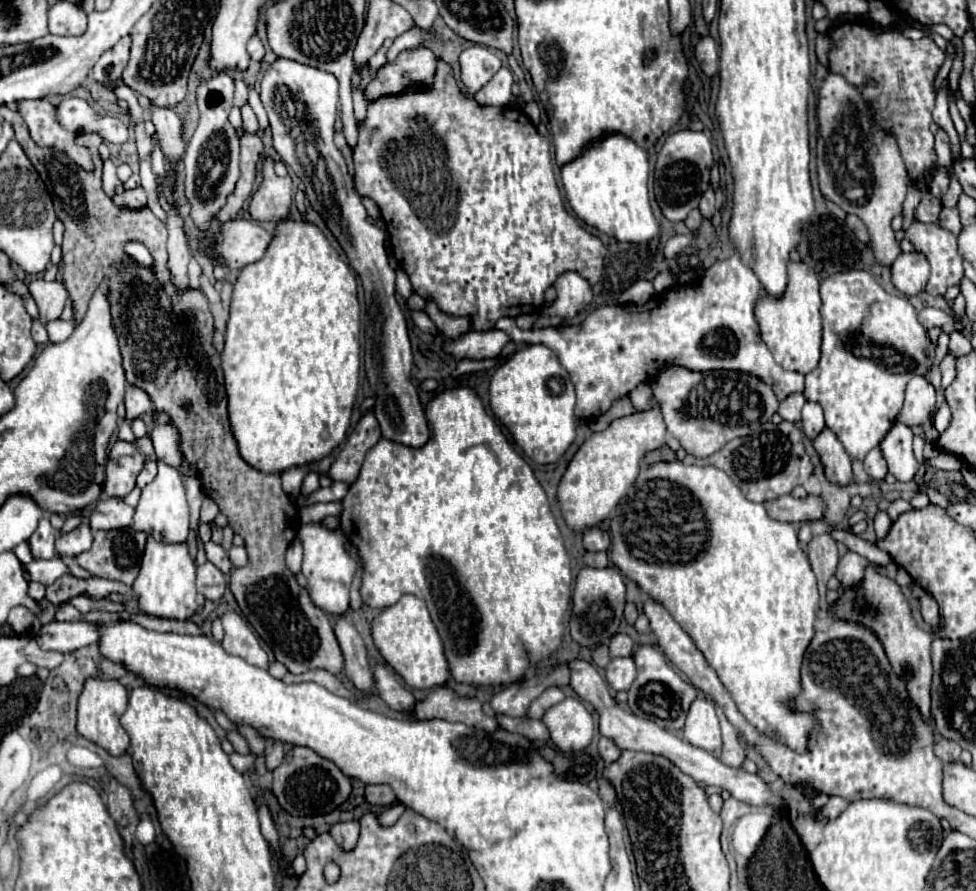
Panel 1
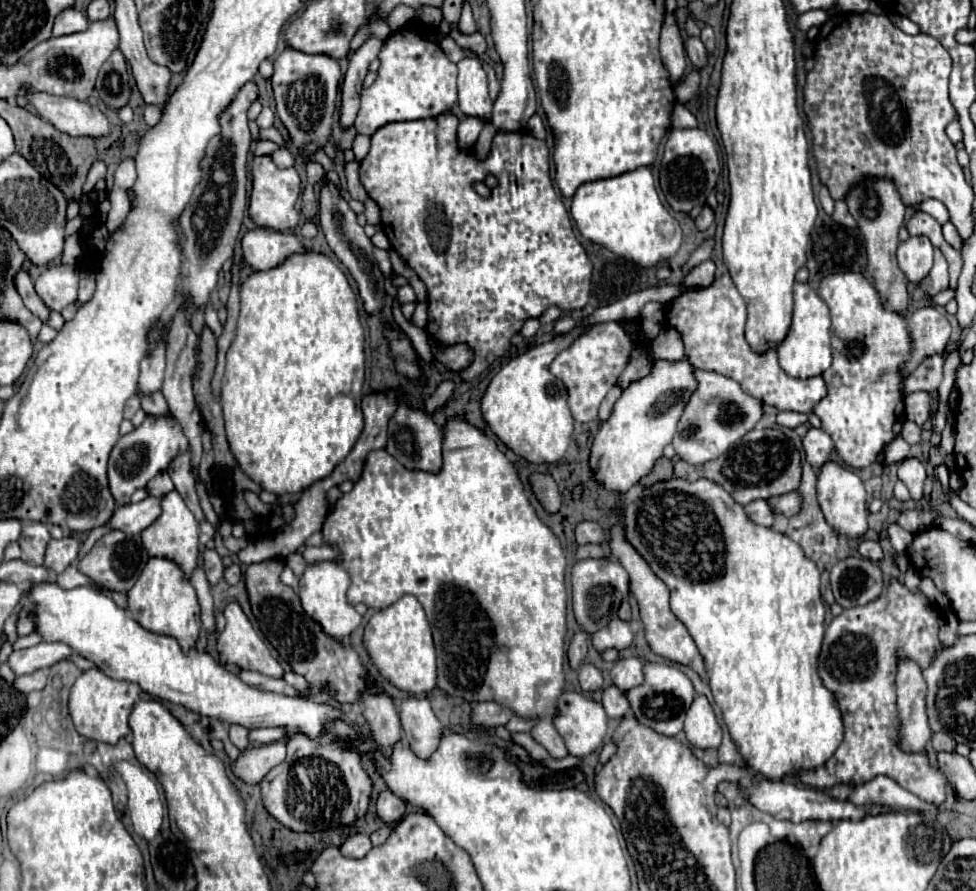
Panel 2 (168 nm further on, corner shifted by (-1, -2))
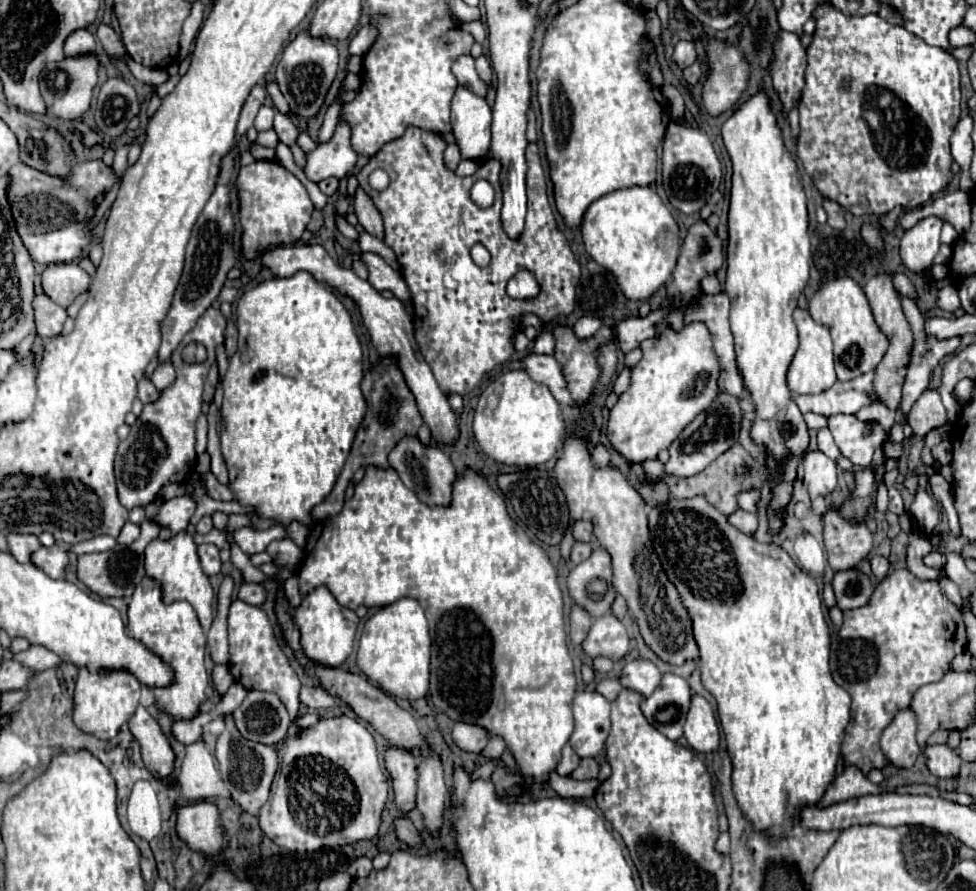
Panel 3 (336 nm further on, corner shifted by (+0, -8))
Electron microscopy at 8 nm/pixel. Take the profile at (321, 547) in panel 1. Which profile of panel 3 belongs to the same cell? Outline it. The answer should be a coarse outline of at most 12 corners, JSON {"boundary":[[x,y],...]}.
{"boundary":[[316,587],[294,611],[302,651],[334,669],[352,653],[360,619]]}

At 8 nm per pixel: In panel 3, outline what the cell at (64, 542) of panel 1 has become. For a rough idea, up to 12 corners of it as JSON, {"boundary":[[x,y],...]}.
{"boundary":[[58,545],[40,547],[32,563],[48,577],[62,579],[68,553]]}

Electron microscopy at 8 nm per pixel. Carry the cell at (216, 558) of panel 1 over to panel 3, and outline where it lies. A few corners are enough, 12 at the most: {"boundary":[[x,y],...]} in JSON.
{"boundary":[[242,583],[238,599],[260,607],[266,589],[260,583]]}

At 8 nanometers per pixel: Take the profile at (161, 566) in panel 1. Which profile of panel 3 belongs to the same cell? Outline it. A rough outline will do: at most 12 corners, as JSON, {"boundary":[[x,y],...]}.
{"boundary":[[144,577],[128,635],[174,671],[150,687],[176,721],[206,701],[206,635],[192,605]]}

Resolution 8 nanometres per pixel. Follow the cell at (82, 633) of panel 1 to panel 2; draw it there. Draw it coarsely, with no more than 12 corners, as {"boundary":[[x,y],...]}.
{"boundary":[[41,641],[13,651],[15,675],[55,665],[73,655],[69,645]]}

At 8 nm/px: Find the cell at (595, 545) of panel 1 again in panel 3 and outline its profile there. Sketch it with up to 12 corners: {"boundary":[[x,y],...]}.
{"boundary":[[574,521],[572,537],[588,543],[592,537],[590,521]]}

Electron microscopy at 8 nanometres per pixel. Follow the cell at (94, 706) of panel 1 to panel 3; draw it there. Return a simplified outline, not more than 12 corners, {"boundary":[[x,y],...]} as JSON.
{"boundary":[[80,667],[74,723],[112,739],[140,699],[124,669]]}

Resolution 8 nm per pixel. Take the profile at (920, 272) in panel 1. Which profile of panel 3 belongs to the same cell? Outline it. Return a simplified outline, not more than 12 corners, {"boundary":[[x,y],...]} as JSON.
{"boundary":[[920,219],[904,233],[900,257],[924,275],[940,249],[944,219]]}

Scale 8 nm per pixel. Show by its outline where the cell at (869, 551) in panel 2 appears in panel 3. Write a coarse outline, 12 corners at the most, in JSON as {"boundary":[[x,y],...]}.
{"boundary":[[872,557],[872,573],[884,579],[890,569],[888,559]]}

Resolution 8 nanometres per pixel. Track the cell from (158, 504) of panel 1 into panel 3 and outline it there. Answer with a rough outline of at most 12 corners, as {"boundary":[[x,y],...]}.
{"boundary":[[186,531],[146,547],[162,601],[192,603],[202,629],[215,595]]}

